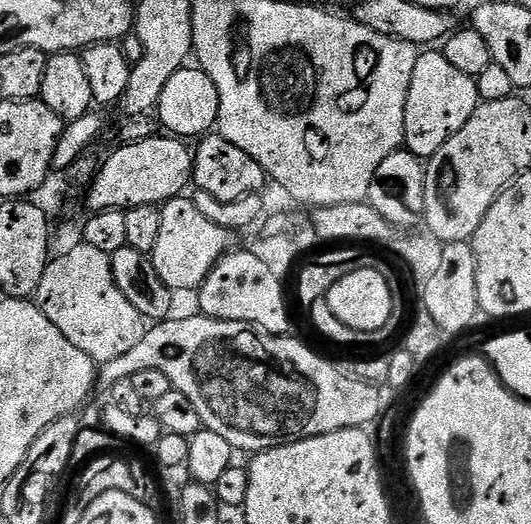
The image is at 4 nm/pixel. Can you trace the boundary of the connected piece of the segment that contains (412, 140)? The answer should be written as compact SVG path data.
M426 50L416 62L416 70L412 70L412 86L408 86L408 98L404 110L405 151L411 152L419 160L426 162L430 157L460 130L464 130L464 122L472 118L479 106L478 81L475 77L456 70L448 58L440 50Z

